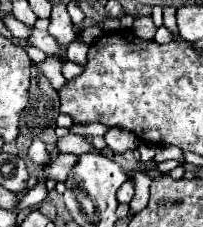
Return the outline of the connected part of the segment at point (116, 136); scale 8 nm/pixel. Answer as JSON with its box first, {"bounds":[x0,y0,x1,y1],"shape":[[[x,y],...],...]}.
{"bounds":[104,128,138,154],"shape":[[[110,128],[104,134],[104,140],[112,148],[114,154],[124,154],[124,152],[132,150],[132,146],[138,146],[138,138],[132,132],[126,132],[120,128]]]}

